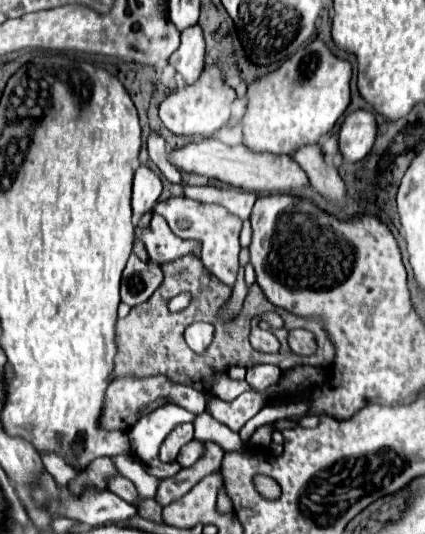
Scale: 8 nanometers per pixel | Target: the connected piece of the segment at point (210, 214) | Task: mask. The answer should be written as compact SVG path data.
M168 198L164 202L158 202L154 206L154 214L164 216L170 230L176 236L186 240L202 240L202 262L208 268L208 272L218 276L224 284L234 286L238 272L238 252L240 252L238 236L242 228L242 220L238 216L230 214L224 206L202 204L188 198Z

